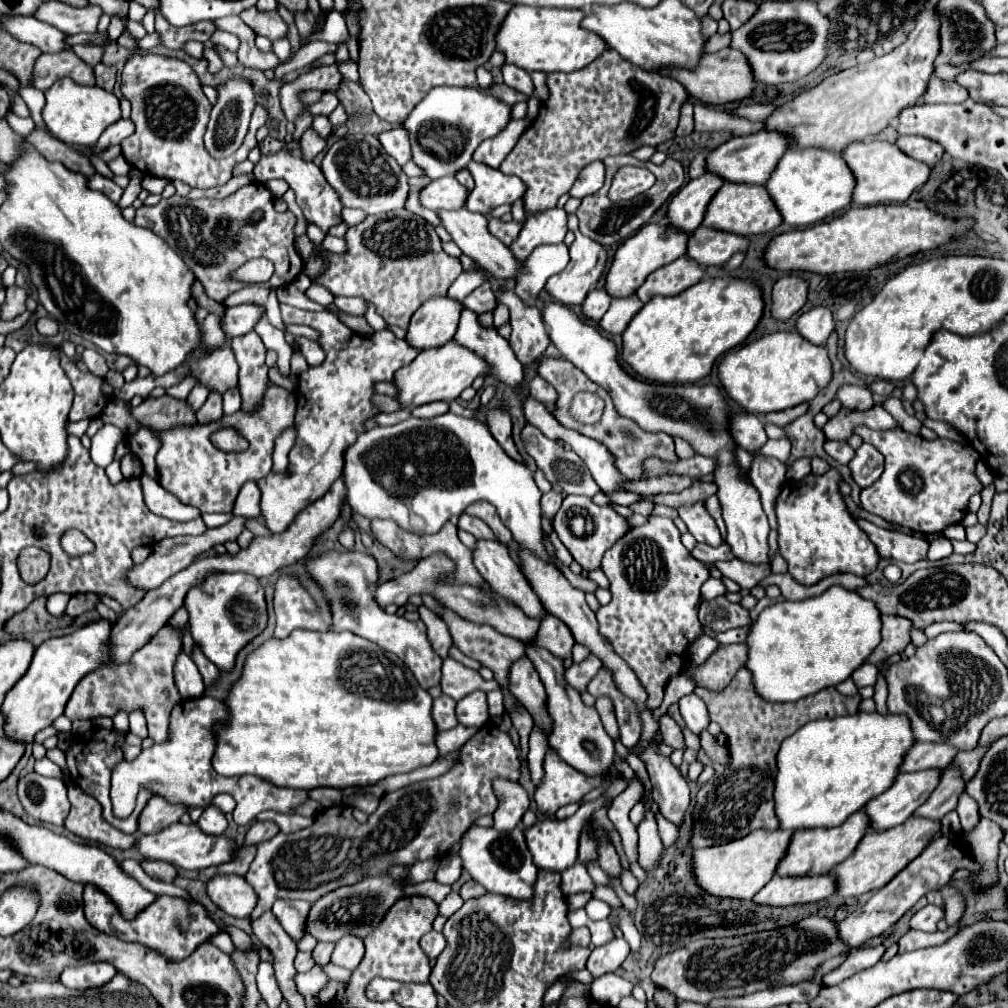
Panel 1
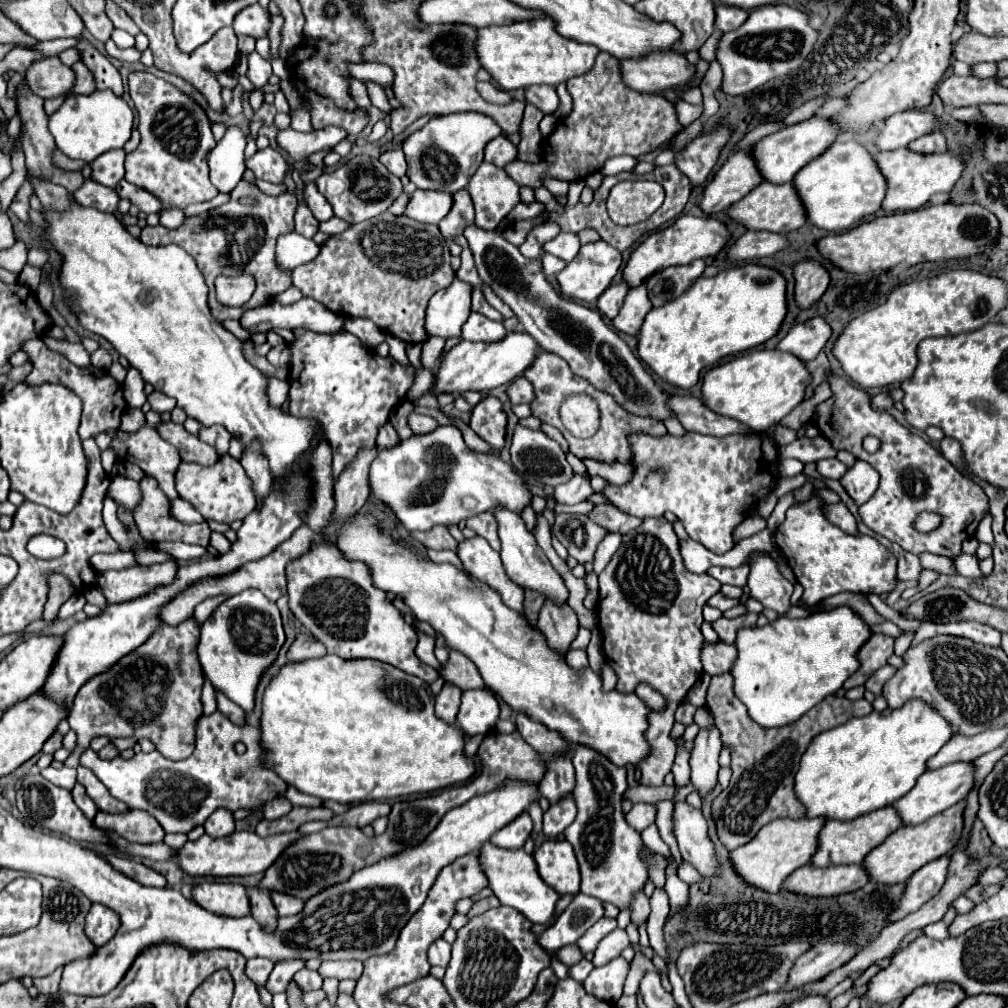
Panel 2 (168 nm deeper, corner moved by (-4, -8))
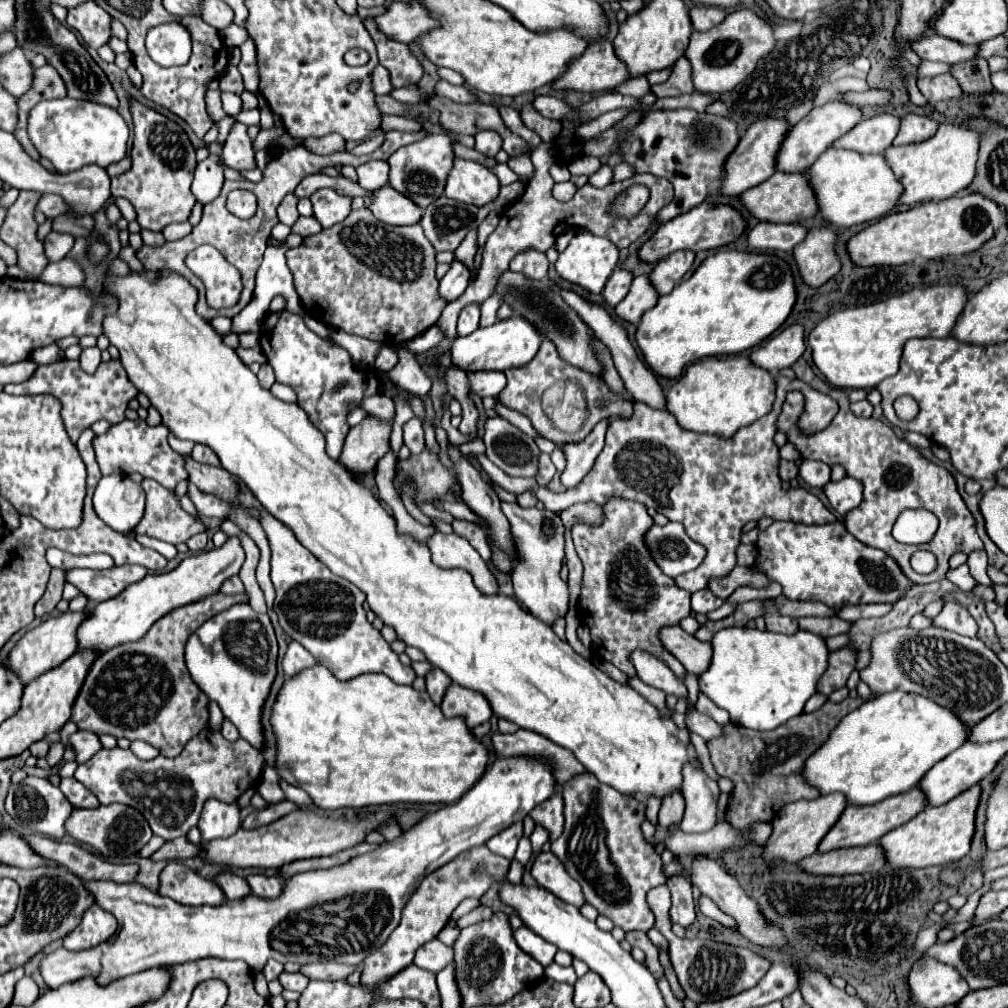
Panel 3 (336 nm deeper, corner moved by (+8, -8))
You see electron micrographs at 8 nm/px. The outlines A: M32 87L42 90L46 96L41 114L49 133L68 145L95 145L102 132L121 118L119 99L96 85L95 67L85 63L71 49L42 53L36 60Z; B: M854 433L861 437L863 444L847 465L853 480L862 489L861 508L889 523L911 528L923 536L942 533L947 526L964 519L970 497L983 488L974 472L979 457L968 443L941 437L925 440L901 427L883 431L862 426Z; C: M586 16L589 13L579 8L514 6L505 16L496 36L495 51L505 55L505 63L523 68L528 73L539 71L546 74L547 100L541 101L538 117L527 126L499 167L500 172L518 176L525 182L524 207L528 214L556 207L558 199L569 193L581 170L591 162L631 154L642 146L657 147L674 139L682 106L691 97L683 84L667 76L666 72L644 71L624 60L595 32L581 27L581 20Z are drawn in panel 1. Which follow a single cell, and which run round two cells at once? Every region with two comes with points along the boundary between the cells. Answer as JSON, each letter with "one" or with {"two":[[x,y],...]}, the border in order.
{"A":{"two":[[95,85],[84,85],[64,76],[57,79],[43,91]]},"B":{"two":[[863,443],[870,443],[883,456],[884,465],[881,474],[862,489]]},"C":{"two":[[609,48],[587,65],[575,71],[549,71],[546,74]]}}

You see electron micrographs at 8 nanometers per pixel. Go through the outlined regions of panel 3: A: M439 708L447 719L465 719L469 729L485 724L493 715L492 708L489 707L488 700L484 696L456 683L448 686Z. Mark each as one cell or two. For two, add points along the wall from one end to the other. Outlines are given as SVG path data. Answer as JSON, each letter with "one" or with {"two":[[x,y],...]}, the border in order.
{"A":"one"}

